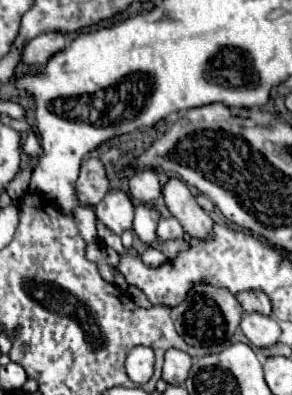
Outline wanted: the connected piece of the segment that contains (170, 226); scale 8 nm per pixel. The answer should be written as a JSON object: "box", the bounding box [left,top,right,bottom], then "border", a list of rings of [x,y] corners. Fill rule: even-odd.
{"box":[156,216,184,242],"border":[[[170,216],[170,218],[162,218],[158,222],[156,234],[158,234],[158,240],[160,242],[166,242],[166,240],[178,240],[178,238],[182,238],[184,236],[184,230],[182,230],[180,222]]]}

